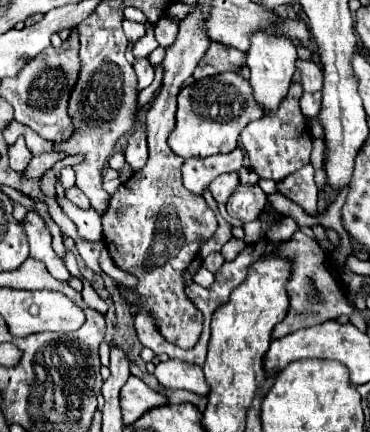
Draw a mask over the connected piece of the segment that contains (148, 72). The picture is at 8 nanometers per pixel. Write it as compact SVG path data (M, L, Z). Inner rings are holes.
M147 58L138 59L133 64L138 79L138 92L148 87L154 80L154 68Z

